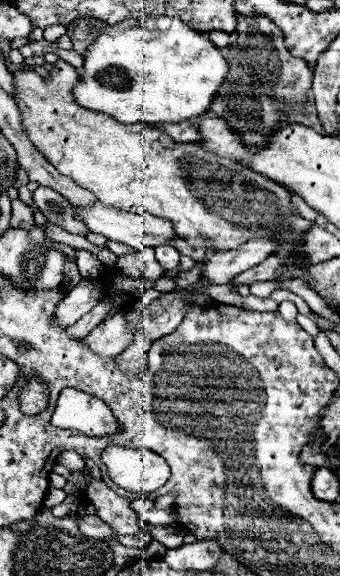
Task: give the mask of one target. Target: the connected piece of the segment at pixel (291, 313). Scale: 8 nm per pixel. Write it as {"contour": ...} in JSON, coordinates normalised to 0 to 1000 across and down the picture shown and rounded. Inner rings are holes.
{"contour":[[[853,523],[829,524],[818,533],[818,542],[824,543],[824,549],[841,557],[868,556],[876,547],[871,531]]]}

